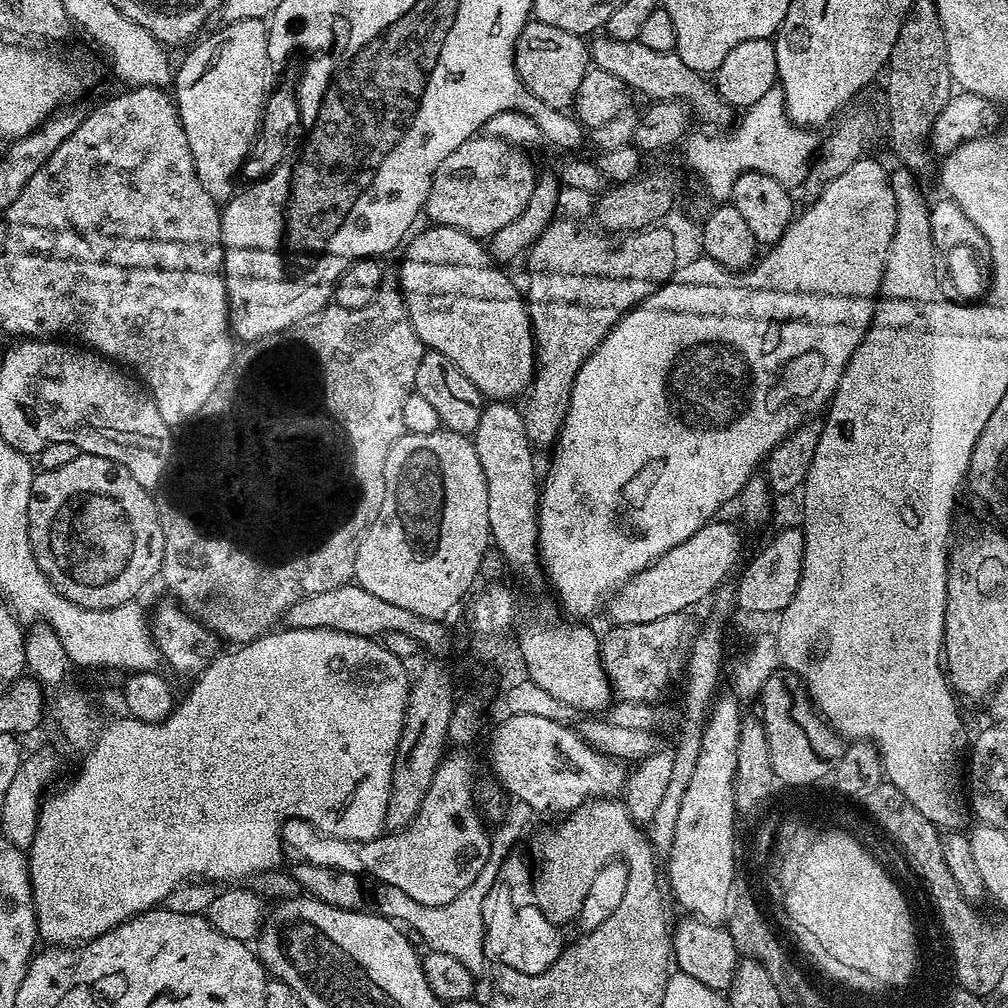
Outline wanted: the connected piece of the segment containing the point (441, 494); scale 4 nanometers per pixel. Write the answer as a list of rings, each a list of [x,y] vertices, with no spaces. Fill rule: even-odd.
[[[441,430],[434,434],[405,434],[394,442],[394,446],[388,449],[386,454],[386,498],[382,502],[380,517],[368,528],[368,532],[362,538],[358,546],[358,558],[356,559],[355,583],[361,588],[370,590],[370,594],[392,603],[393,606],[403,606],[413,614],[418,614],[427,620],[444,620],[447,612],[467,594],[472,588],[472,583],[477,583],[482,566],[482,558],[488,553],[490,547],[490,514],[486,502],[486,474],[482,474],[482,462],[478,462],[476,445],[467,435]]]

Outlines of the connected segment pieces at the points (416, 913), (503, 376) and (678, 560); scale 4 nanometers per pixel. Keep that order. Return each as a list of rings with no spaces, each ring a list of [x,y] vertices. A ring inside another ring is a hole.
[[[490,854],[474,882],[470,882],[470,886],[466,886],[466,890],[462,890],[462,894],[458,894],[454,902],[446,902],[446,906],[422,906],[422,902],[414,902],[414,898],[402,894],[398,886],[380,884],[376,892],[375,911],[387,920],[401,925],[409,924],[428,943],[427,947],[431,951],[450,954],[451,957],[458,958],[458,962],[462,962],[462,966],[466,966],[466,970],[470,970],[473,976],[483,977],[486,959],[482,902],[489,899],[493,886],[498,882],[504,859],[503,855]]]
[[[428,226],[425,232],[418,232],[407,241],[403,249],[404,261],[400,264],[398,279],[408,317],[418,338],[425,349],[437,351],[452,360],[453,366],[485,397],[496,402],[508,402],[516,398],[512,396],[523,397],[532,382],[534,341],[528,306],[521,289],[520,292],[516,289],[515,282],[504,273],[507,271],[492,259],[489,249],[485,245],[483,248],[480,245],[483,243],[477,237],[467,236],[457,228],[439,226]]]
[[[709,522],[703,524],[686,542],[663,552],[650,567],[631,576],[617,592],[612,593],[606,604],[606,612],[612,615],[611,623],[637,624],[654,622],[654,618],[666,618],[666,614],[678,614],[692,610],[695,604],[709,599],[725,581],[740,556],[740,536],[728,524]]]

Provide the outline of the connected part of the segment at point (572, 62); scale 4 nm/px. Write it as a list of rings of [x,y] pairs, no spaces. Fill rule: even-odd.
[[[532,18],[522,34],[518,34],[514,62],[520,81],[534,98],[542,98],[546,106],[568,110],[573,107],[578,86],[582,86],[582,78],[590,67],[590,48],[585,37],[570,34],[570,30],[558,30],[558,26],[546,26],[546,22]]]

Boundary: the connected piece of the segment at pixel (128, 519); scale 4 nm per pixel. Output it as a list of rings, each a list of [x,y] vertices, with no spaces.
[[[82,454],[69,462],[67,466],[58,466],[58,470],[40,470],[32,477],[32,489],[30,490],[30,506],[28,507],[28,533],[30,534],[30,546],[34,558],[38,562],[40,572],[46,574],[46,578],[57,592],[60,592],[70,602],[74,602],[83,608],[90,610],[106,610],[114,606],[131,604],[137,599],[136,595],[151,582],[152,579],[161,575],[164,566],[164,535],[160,525],[161,509],[156,509],[152,501],[153,493],[149,489],[138,486],[130,474],[118,462],[101,456]]]

